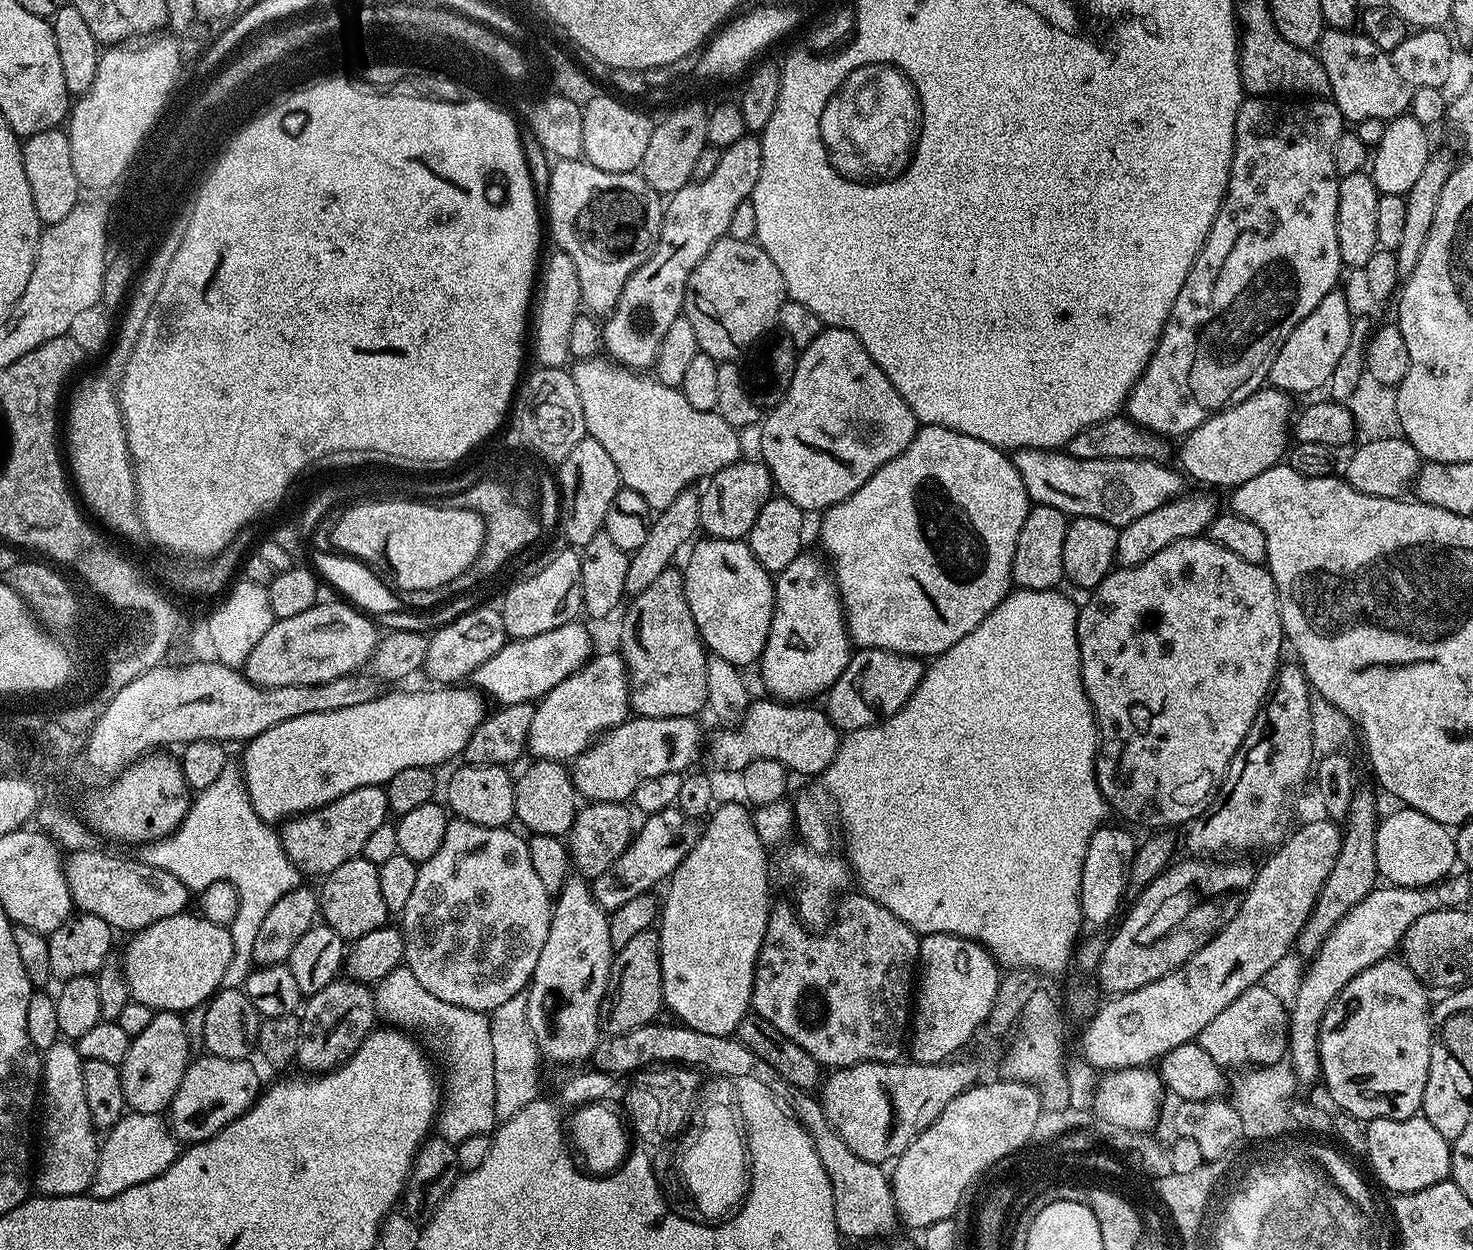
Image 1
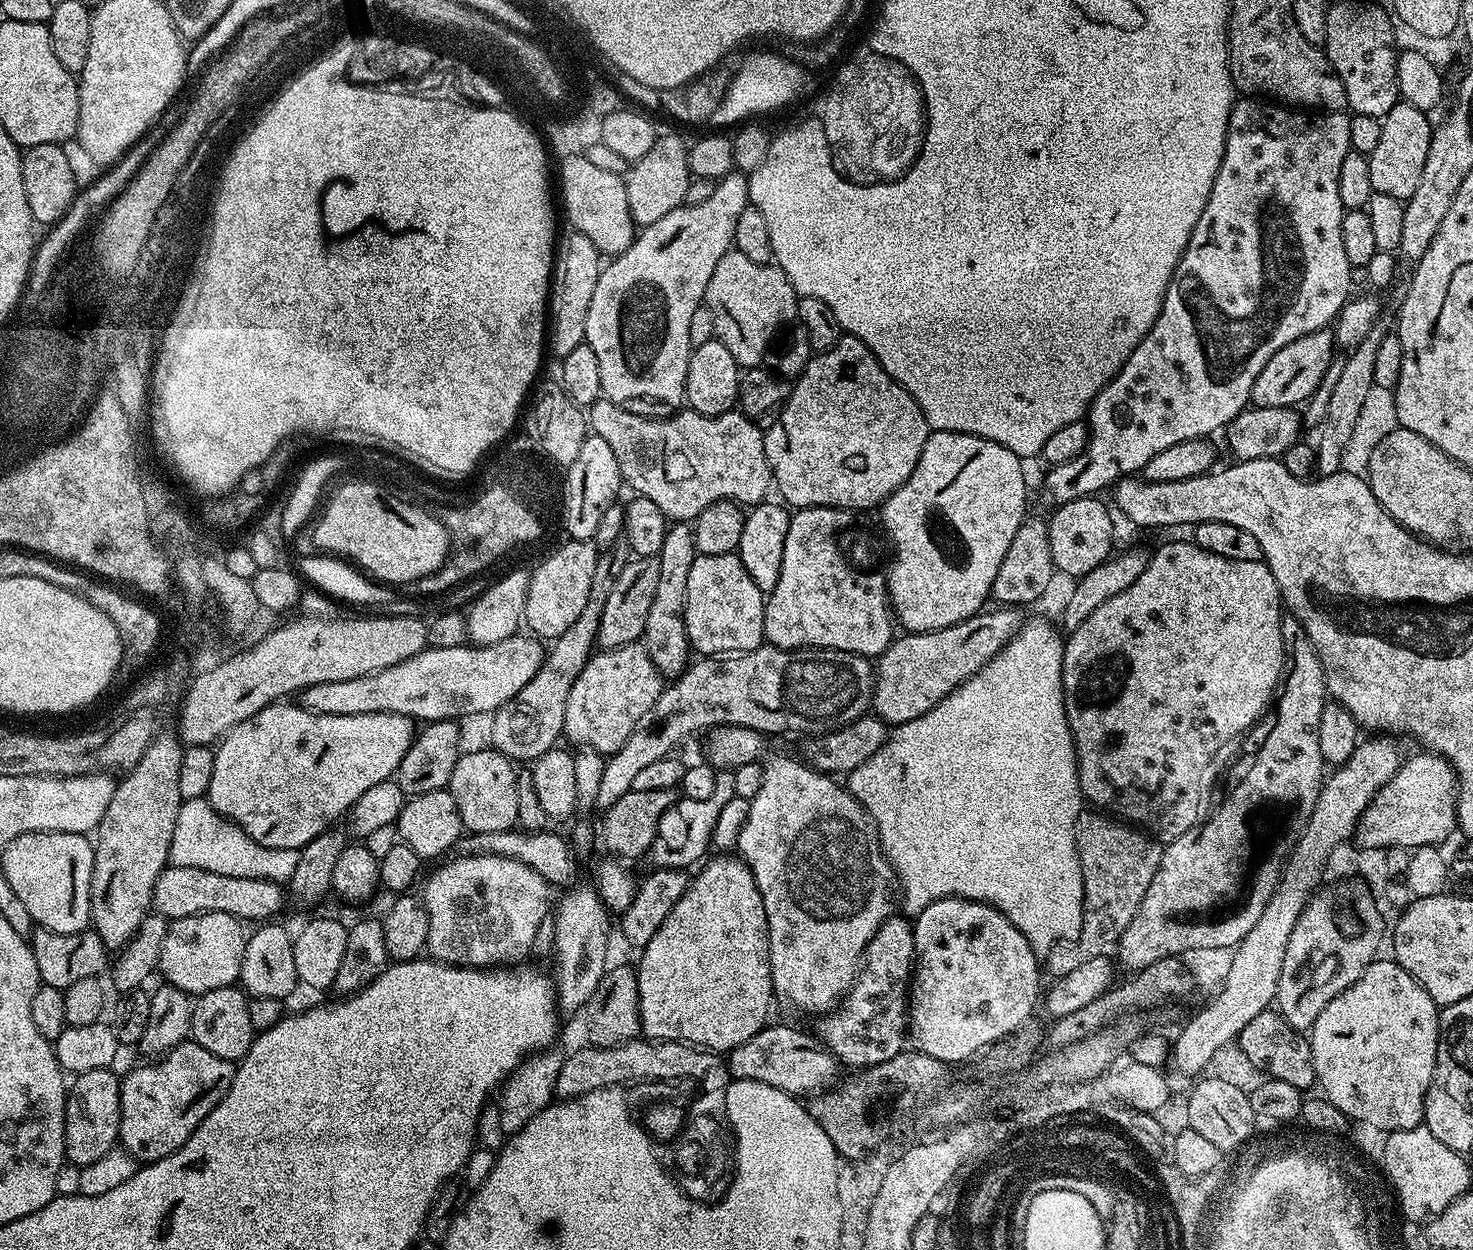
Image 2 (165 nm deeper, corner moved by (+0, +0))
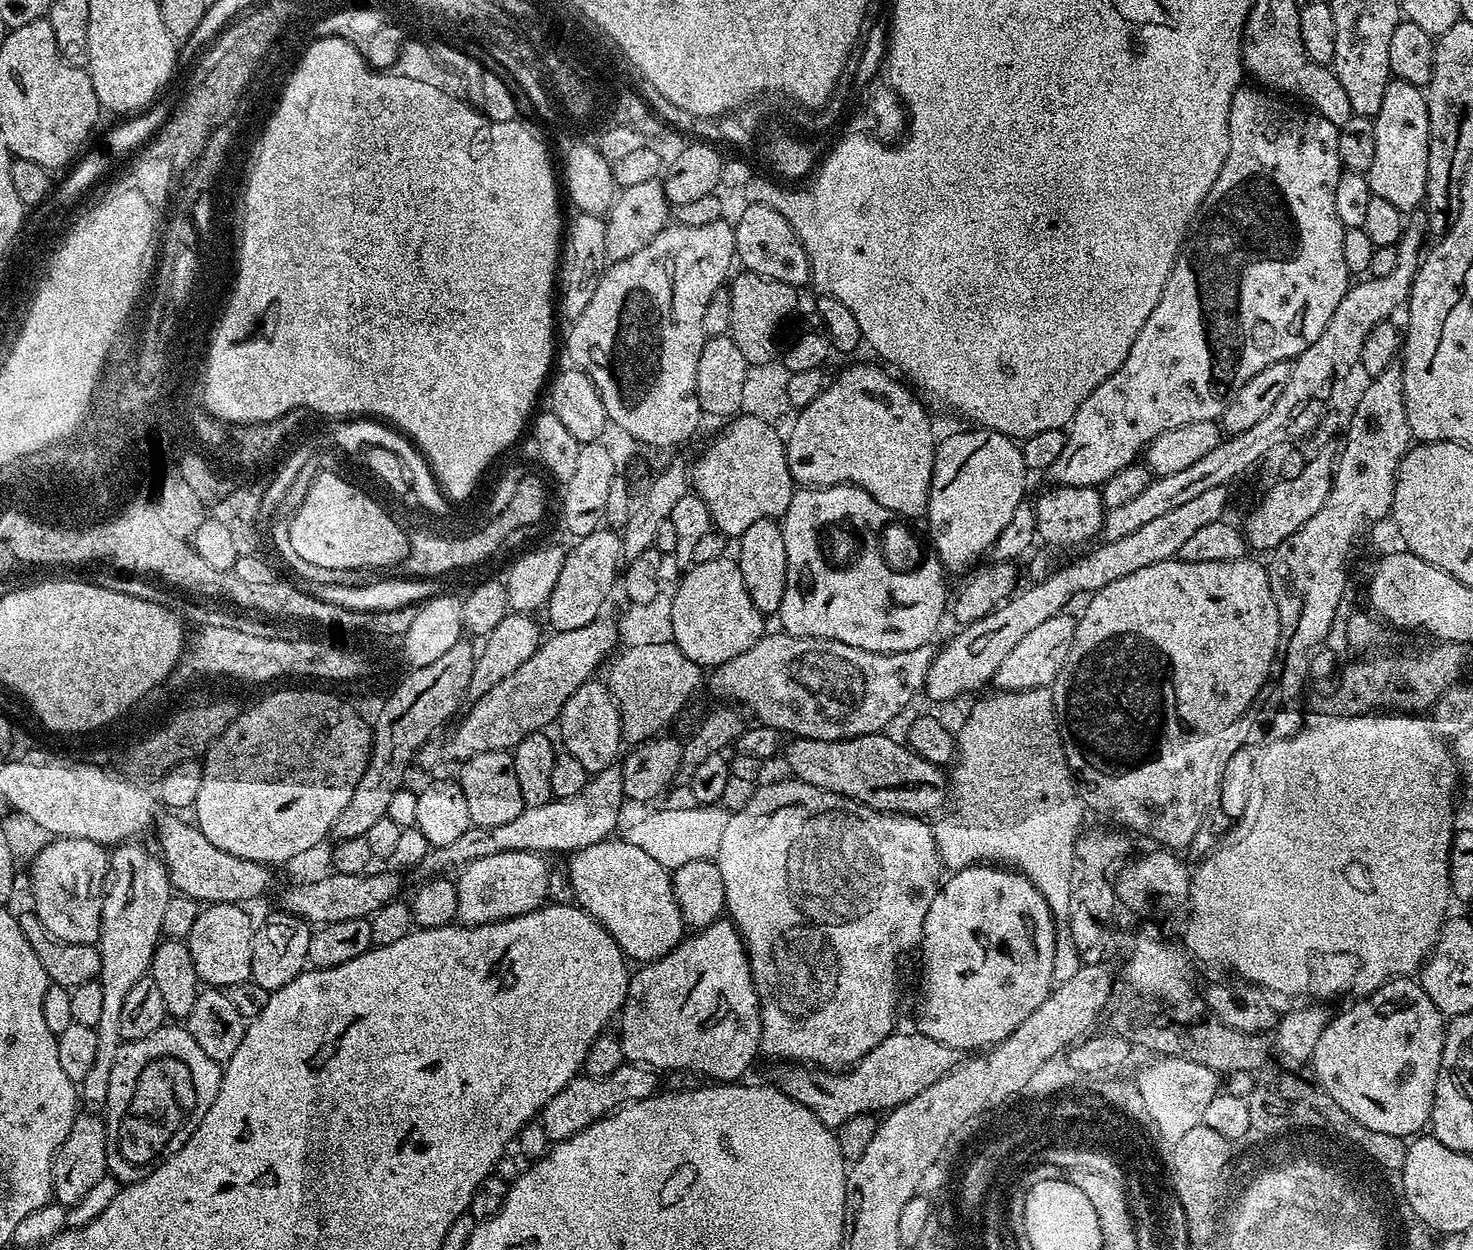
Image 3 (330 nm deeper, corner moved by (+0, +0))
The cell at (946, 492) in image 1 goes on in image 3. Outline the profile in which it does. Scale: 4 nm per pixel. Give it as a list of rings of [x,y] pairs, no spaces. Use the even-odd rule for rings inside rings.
[[[976,426],[971,430],[973,432],[956,432],[953,436],[948,436],[945,440],[943,437],[939,441],[928,491],[926,536],[932,551],[949,573],[970,567],[983,552],[985,555],[991,549],[998,534],[1002,534],[1010,518],[1014,518],[1014,510],[1018,510],[1018,506],[1025,503],[1024,487],[1030,479],[1028,468],[1024,465],[1021,445],[1017,441],[1010,436],[1003,436],[1001,432],[992,432],[989,428]]]

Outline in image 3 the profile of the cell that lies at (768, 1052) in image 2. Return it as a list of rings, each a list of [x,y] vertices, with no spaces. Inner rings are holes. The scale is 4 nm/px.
[[[893,1030],[870,1054],[866,1054],[847,1070],[825,1070],[815,1066],[784,1066],[778,1087],[791,1100],[798,1101],[830,1129],[838,1130],[850,1118],[861,1114],[887,1113],[900,1104],[910,1102],[914,1094],[922,1094],[926,1086],[934,1086],[946,1074],[964,1063],[963,1048],[946,1046],[926,1038],[918,1030]]]

